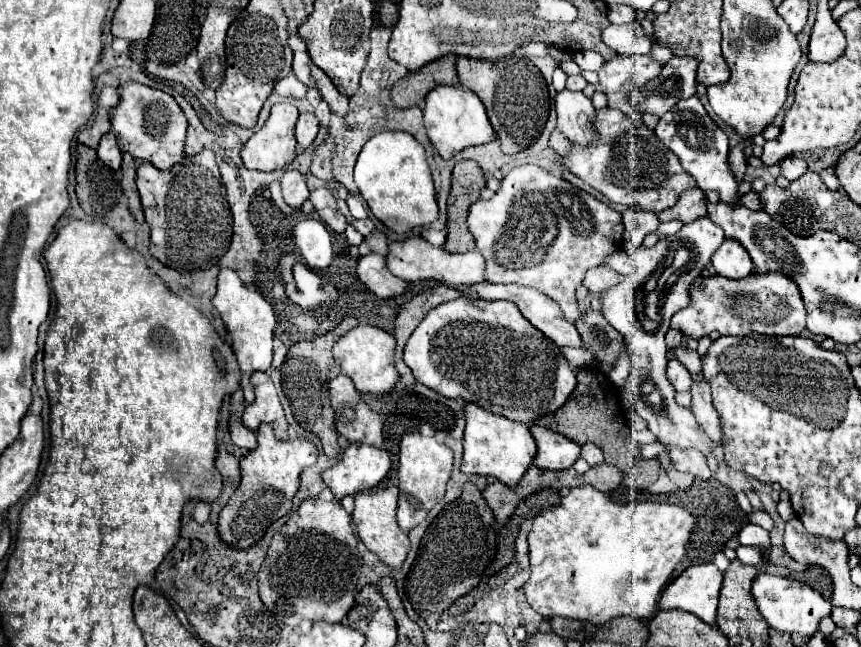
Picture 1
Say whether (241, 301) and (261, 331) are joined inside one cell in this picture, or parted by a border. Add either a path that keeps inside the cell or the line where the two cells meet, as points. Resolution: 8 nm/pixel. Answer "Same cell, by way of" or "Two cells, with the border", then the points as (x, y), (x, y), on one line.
Same cell, by way of (249, 319)

